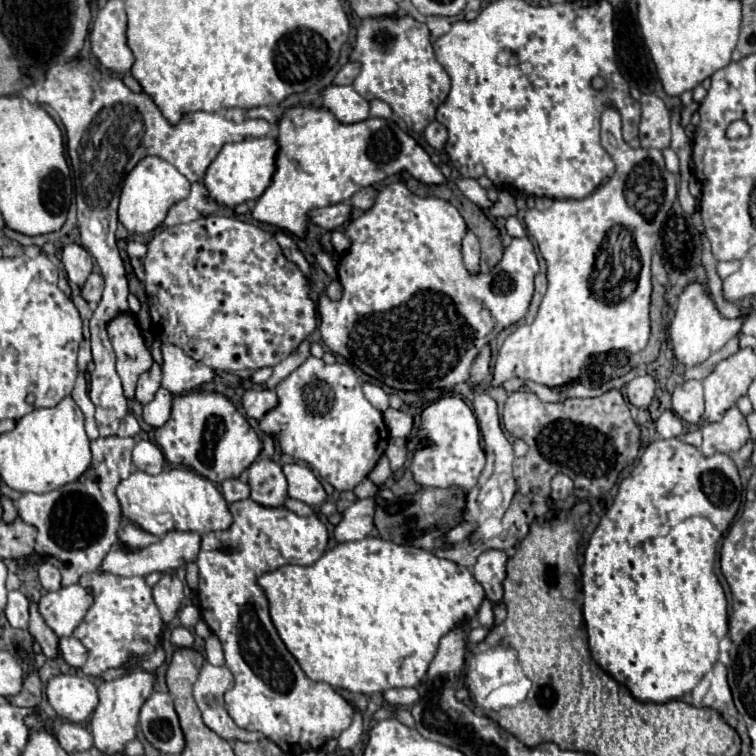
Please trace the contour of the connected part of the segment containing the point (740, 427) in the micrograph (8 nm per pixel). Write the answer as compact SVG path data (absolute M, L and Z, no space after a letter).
M732 406L724 412L720 422L710 422L702 426L702 438L704 442L700 446L700 452L704 456L712 456L716 452L736 452L750 438L746 416L736 406Z

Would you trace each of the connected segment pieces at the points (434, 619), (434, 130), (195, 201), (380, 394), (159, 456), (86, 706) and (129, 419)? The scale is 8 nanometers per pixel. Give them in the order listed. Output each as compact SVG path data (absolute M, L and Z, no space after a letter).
M374 536L338 544L310 566L282 566L260 576L258 584L268 596L270 616L280 638L306 676L362 694L416 686L426 676L440 638L462 624L462 620L474 620L484 600L484 588L468 568L438 558L428 550L398 546Z
M434 120L434 122L430 122L430 124L426 126L424 136L426 136L426 142L428 142L432 148L442 150L444 144L446 144L446 140L448 140L448 130L446 130L440 122Z
M194 182L190 196L186 200L176 202L168 210L168 216L162 222L162 226L170 228L170 226L176 226L176 224L186 224L186 222L192 222L200 216L208 216L208 214L214 214L214 212L218 212L218 204L208 198L204 184Z
M364 382L364 384L362 384L362 390L364 390L364 396L370 400L372 406L380 408L382 412L388 408L388 394L386 394L378 384Z
M138 440L132 450L132 462L146 474L160 474L164 468L164 454L154 442Z
M58 674L46 684L46 696L56 714L68 722L82 724L98 704L96 686L88 678Z
M128 414L122 422L120 422L120 430L118 430L118 436L136 436L140 432L140 426L138 426L138 420Z

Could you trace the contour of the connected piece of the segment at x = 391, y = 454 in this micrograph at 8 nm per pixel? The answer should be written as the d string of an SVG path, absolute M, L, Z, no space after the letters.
M392 438L388 448L386 448L386 456L390 460L390 468L398 470L402 468L404 460L406 460L406 446L404 446L404 438Z

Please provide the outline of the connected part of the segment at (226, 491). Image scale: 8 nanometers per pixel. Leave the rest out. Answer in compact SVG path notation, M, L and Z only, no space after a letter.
M232 478L232 480L224 480L222 494L224 494L226 502L232 504L232 502L238 502L238 500L250 498L250 488L248 488L248 484L240 482L238 478Z

